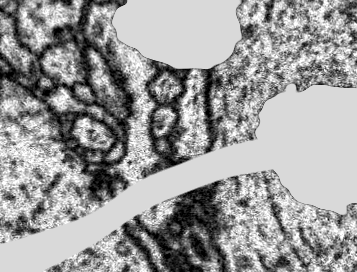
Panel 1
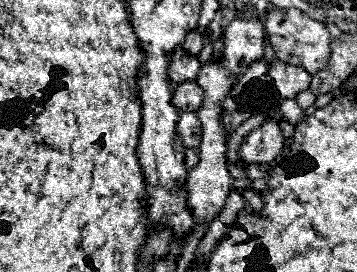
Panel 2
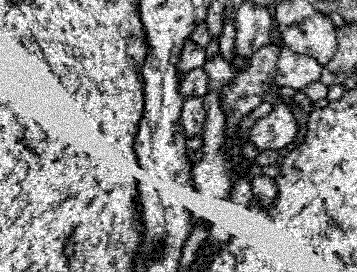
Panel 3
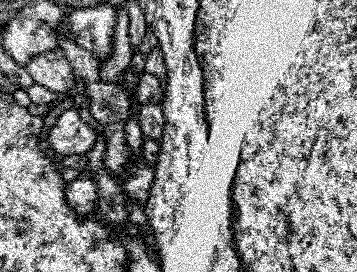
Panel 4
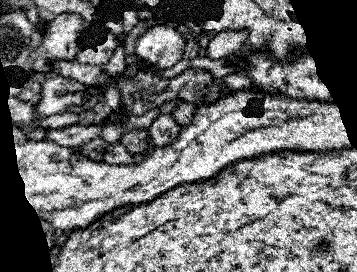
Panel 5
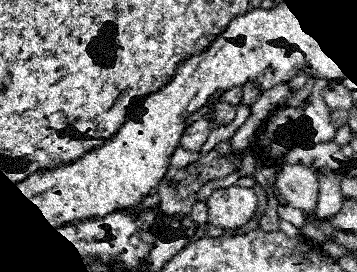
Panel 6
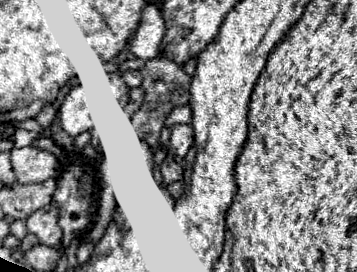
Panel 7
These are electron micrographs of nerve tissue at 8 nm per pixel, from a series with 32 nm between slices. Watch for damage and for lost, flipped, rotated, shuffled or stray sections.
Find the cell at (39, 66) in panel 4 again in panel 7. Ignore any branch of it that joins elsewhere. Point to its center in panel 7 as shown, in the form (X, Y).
(34, 165)

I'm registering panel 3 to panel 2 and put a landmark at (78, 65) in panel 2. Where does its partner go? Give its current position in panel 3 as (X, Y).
(90, 49)

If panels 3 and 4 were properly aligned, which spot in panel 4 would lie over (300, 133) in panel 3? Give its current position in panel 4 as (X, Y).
(46, 138)

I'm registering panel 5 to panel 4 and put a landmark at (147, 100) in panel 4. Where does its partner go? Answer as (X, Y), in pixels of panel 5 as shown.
(147, 136)

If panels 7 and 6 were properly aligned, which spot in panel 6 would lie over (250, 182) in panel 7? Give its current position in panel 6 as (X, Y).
(160, 61)

